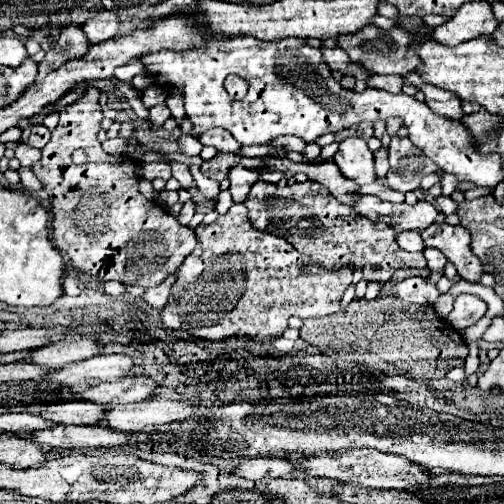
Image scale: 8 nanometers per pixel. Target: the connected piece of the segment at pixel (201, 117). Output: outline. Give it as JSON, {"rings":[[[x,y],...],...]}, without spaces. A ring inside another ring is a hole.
{"rings":[[[252,37],[216,39],[216,41],[208,41],[204,47],[198,47],[198,49],[150,53],[142,57],[142,63],[148,65],[146,71],[156,77],[158,85],[168,85],[184,91],[184,107],[186,107],[186,115],[194,125],[192,129],[194,137],[210,127],[224,127],[234,135],[236,141],[240,141],[240,145],[262,145],[278,135],[296,135],[306,143],[312,143],[324,133],[336,133],[342,127],[346,129],[346,127],[358,125],[360,121],[374,123],[380,119],[386,121],[390,117],[398,117],[404,121],[404,127],[410,133],[410,141],[416,147],[420,147],[442,171],[454,173],[458,181],[472,181],[478,187],[496,187],[502,181],[502,167],[500,167],[498,153],[486,153],[486,155],[480,153],[480,149],[474,147],[472,133],[466,125],[462,125],[456,119],[434,115],[426,103],[420,103],[414,97],[408,97],[404,93],[392,95],[382,89],[364,89],[362,93],[358,93],[358,91],[342,89],[334,81],[328,65],[322,61],[320,49],[312,49],[304,45],[302,39],[294,39],[294,37],[280,39],[280,41],[256,41]],[[230,73],[246,79],[250,85],[246,97],[240,101],[228,99],[226,95],[224,79]]]}

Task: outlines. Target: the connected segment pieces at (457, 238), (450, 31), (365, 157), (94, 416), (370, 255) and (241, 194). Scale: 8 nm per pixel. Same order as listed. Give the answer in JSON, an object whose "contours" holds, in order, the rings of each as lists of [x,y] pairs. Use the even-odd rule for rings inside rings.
{"contours":[[[[432,223],[424,233],[420,233],[426,247],[440,249],[448,261],[452,261],[466,281],[478,281],[482,273],[482,265],[478,257],[472,253],[472,239],[468,229],[462,225],[448,225],[448,223]]],[[[470,1],[458,9],[456,17],[436,27],[432,39],[444,45],[458,45],[482,33],[494,33],[496,29],[498,21],[494,17],[492,5],[488,1]]],[[[348,137],[340,143],[338,153],[334,155],[334,163],[342,171],[344,177],[356,181],[358,185],[372,183],[376,179],[372,153],[362,137]]],[[[66,401],[66,403],[52,403],[40,415],[50,419],[52,423],[62,425],[94,425],[100,421],[100,413],[104,413],[102,405],[90,401]]],[[[330,201],[326,207],[278,209],[278,207],[258,205],[254,213],[250,211],[250,223],[260,231],[284,237],[304,257],[312,259],[314,263],[322,265],[328,271],[334,271],[334,263],[336,263],[336,259],[340,259],[342,253],[346,253],[344,251],[346,245],[348,245],[348,257],[344,257],[344,261],[352,263],[354,267],[362,267],[368,281],[384,283],[400,267],[426,267],[426,259],[422,253],[408,253],[398,247],[394,229],[388,229],[386,223],[374,223],[374,221],[368,221],[368,219],[356,215],[354,209],[350,209],[348,205],[344,205],[340,201]],[[296,209],[300,213],[300,219],[296,219]],[[290,219],[294,219],[294,221],[290,223]]],[[[236,165],[236,167],[230,169],[228,181],[230,181],[230,193],[232,193],[234,203],[240,203],[240,201],[246,199],[246,195],[248,195],[248,191],[250,191],[252,183],[256,183],[258,177],[260,177],[260,175],[258,175],[256,171],[252,173],[250,169],[246,169],[246,167],[242,167],[242,165]]]]}

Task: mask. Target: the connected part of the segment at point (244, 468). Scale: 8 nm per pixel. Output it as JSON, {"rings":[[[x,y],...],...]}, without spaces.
{"rings":[[[264,457],[264,459],[248,459],[242,461],[234,473],[244,479],[262,479],[262,477],[286,477],[296,469],[294,461],[282,457]]]}

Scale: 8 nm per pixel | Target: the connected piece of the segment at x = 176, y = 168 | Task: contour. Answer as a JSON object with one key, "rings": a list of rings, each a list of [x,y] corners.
{"rings":[[[172,163],[172,177],[180,181],[182,189],[190,189],[194,185],[194,177],[188,171],[188,165],[184,165],[184,163]]]}

